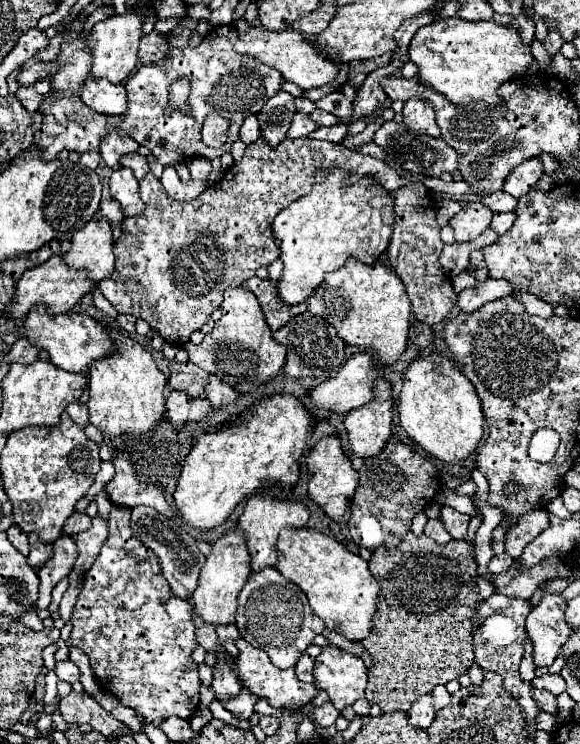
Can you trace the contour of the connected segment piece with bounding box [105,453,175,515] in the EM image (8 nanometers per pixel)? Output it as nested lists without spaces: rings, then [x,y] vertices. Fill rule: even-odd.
[[[115,453],[111,461],[115,465],[115,477],[105,485],[111,503],[123,507],[147,505],[163,515],[175,515],[175,509],[165,501],[161,487],[141,483],[141,479],[133,475],[129,453]]]

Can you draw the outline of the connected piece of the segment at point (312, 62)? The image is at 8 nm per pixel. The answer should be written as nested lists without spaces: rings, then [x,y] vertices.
[[[249,27],[247,33],[241,33],[239,35],[239,41],[235,43],[235,51],[241,53],[241,55],[249,55],[273,69],[277,69],[283,79],[295,83],[297,87],[301,87],[303,91],[307,89],[319,89],[323,85],[331,85],[333,91],[341,91],[337,83],[337,75],[339,75],[339,69],[337,65],[329,63],[327,59],[321,59],[317,55],[317,51],[313,51],[313,45],[297,31],[265,31],[263,27]]]

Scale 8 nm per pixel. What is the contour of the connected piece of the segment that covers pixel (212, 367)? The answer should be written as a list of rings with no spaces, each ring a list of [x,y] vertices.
[[[241,287],[225,291],[221,311],[223,311],[221,319],[215,323],[213,331],[205,335],[203,343],[199,345],[187,343],[183,345],[183,349],[189,351],[189,359],[193,363],[201,365],[211,375],[229,383],[235,391],[239,393],[257,391],[257,387],[263,387],[267,381],[271,381],[283,371],[287,351],[273,339],[273,331],[265,323],[257,297],[251,291]]]

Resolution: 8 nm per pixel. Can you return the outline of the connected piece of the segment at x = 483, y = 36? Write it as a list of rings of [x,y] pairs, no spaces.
[[[461,17],[435,19],[431,25],[421,27],[409,43],[409,61],[417,65],[417,79],[445,95],[453,105],[469,105],[473,101],[499,103],[499,85],[521,77],[531,59],[529,47],[521,43],[513,27],[487,21],[473,23]]]

